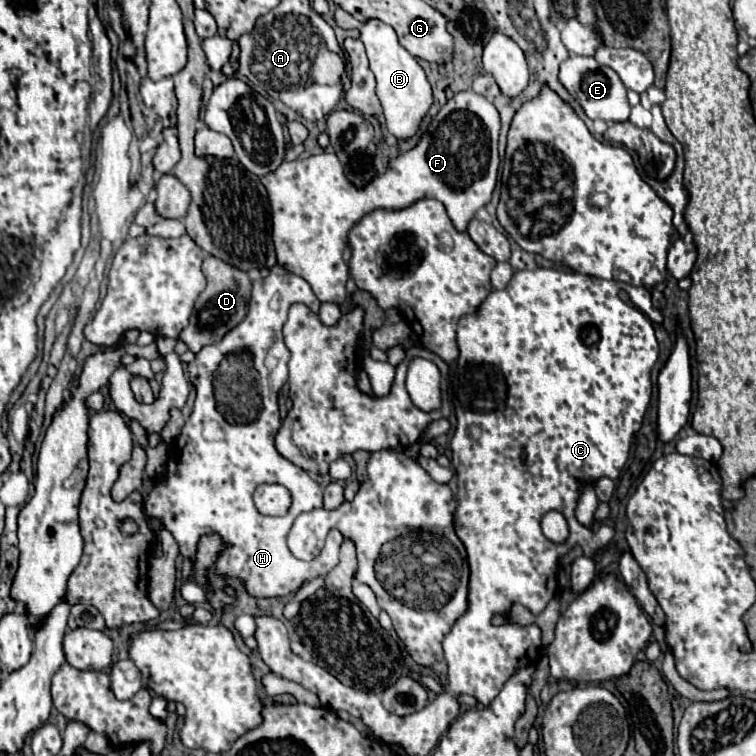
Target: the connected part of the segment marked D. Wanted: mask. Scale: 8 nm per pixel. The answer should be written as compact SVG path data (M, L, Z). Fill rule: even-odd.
M205 256L203 274L207 276L207 288L199 294L189 326L179 336L195 354L207 344L217 344L229 330L233 330L247 316L251 300L251 278L247 276L245 270L239 270L223 262L221 258Z

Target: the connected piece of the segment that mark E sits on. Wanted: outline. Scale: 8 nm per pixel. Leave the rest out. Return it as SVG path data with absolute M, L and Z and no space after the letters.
M571 56L561 64L559 78L563 86L575 96L575 100L581 104L585 114L595 120L601 118L605 122L623 122L629 118L629 102L627 102L627 88L619 80L619 76L611 70L601 66L595 58L591 56Z

